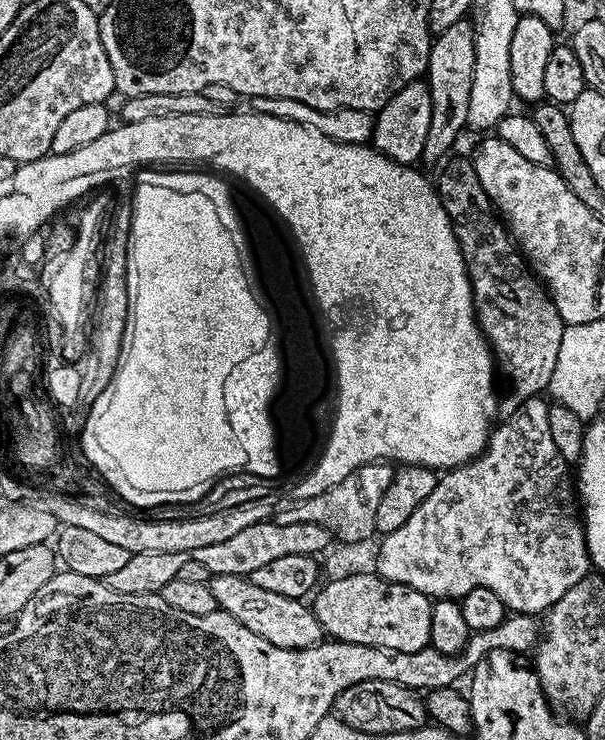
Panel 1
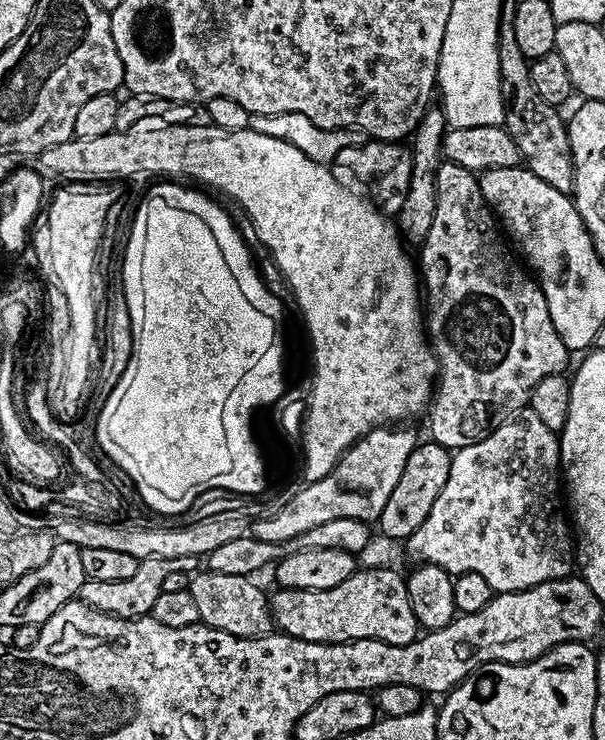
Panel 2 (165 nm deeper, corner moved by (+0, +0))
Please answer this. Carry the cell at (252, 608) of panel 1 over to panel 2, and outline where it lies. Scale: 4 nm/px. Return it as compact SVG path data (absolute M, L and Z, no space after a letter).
M200 570L189 579L188 593L194 598L194 606L198 609L200 623L214 630L226 630L226 634L234 634L242 638L267 636L273 631L272 605L269 593L263 592L256 585L255 579L238 574L218 574Z

